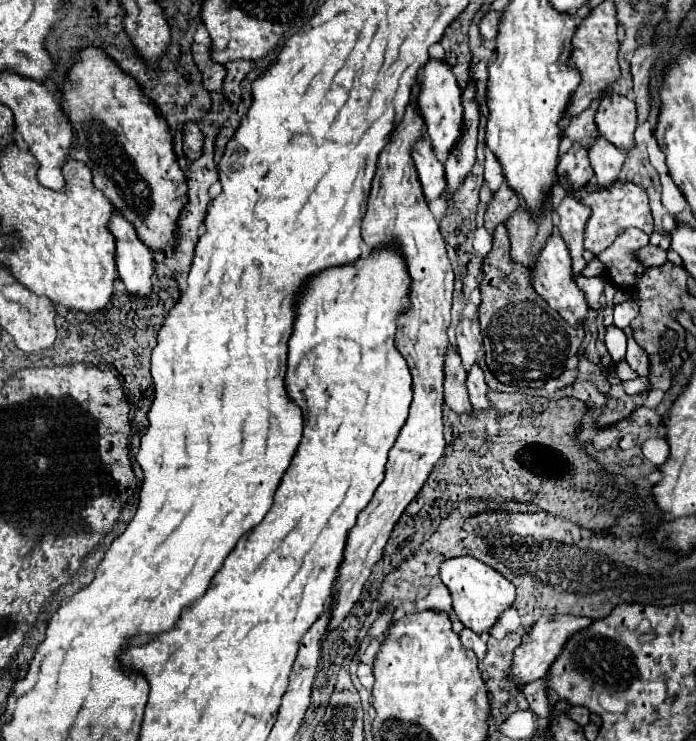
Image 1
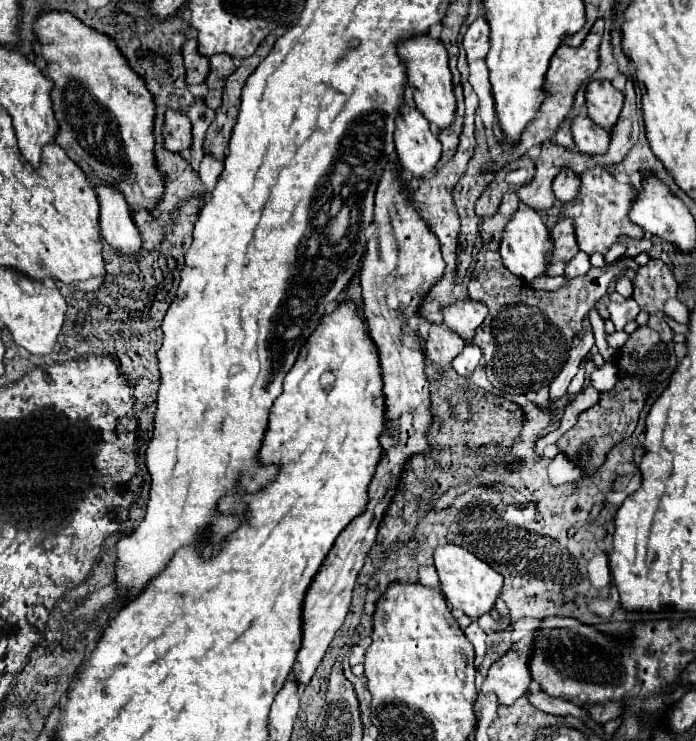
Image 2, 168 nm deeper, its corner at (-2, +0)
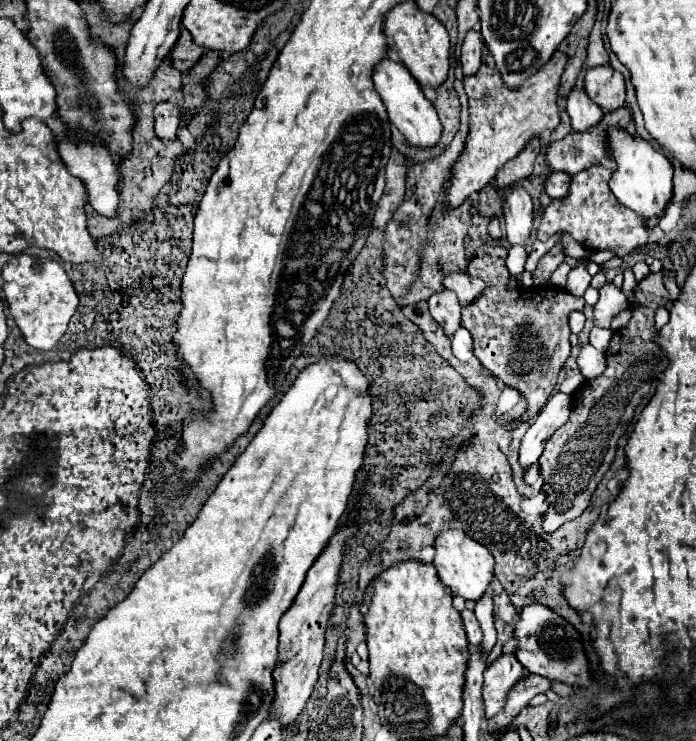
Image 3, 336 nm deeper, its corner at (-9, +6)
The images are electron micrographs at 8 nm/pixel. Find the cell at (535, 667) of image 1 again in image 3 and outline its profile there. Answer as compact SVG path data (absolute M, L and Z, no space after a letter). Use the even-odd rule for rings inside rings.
M504 654L494 660L484 672L484 712L488 718L498 714L506 704L508 690L524 676L524 668L516 660L514 654Z

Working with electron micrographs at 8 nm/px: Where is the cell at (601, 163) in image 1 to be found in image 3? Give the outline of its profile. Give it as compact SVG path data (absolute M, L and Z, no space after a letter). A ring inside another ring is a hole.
M574 88L568 98L566 98L566 112L572 120L572 128L576 132L584 132L592 126L596 126L604 112L600 106L596 106L596 102L592 102L588 98L588 94L584 92L584 88Z

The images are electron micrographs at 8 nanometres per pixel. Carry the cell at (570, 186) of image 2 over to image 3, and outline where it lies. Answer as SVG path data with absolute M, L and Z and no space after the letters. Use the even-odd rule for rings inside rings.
M550 172L544 180L544 190L550 198L564 198L568 194L570 174L566 172Z

